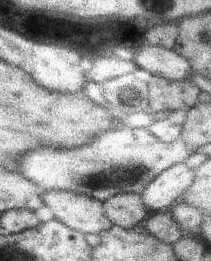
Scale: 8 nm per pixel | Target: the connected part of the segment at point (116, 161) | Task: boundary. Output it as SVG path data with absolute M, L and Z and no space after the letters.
M116 129L96 135L88 145L80 149L34 151L24 161L22 173L26 179L34 183L42 183L46 191L70 189L82 195L90 195L100 203L106 203L116 193L124 193L124 191L141 195L146 185L158 173L172 167L174 163L184 161L192 151L194 147L188 147L184 141L174 141L170 145L158 143L158 139L154 139L146 129Z

